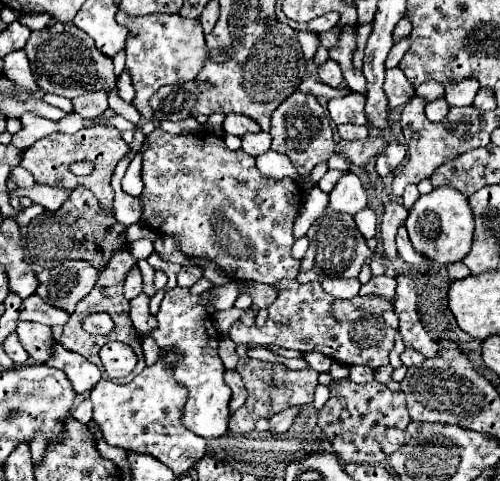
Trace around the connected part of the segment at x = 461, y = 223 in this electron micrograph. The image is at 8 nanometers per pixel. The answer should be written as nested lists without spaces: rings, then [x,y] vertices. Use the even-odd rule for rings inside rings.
[[[444,186],[416,200],[416,204],[412,206],[406,218],[406,228],[416,252],[438,264],[452,264],[452,262],[460,262],[470,250],[474,216],[468,206],[468,198],[464,198],[464,194],[460,194],[458,190]]]

